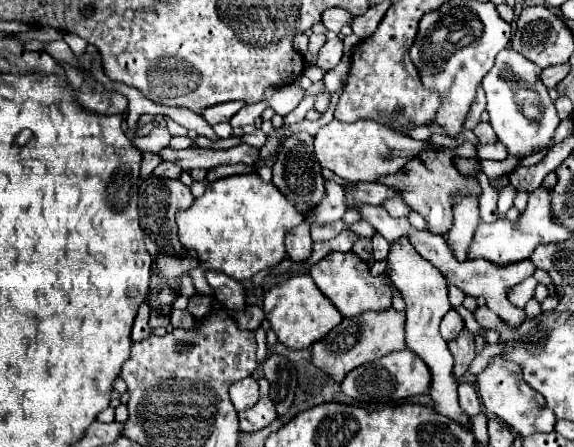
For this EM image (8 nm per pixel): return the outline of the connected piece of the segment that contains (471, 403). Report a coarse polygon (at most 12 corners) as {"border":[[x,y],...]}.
{"border":[[474,383],[458,385],[460,407],[468,417],[482,411]]}

